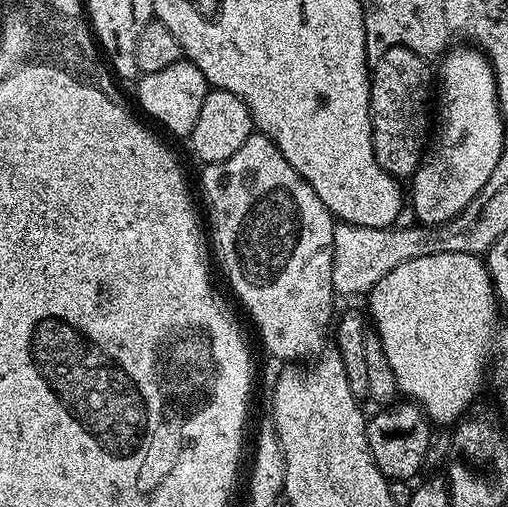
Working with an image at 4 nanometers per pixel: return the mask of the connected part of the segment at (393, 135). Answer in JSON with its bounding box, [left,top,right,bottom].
[369,46,431,180]

